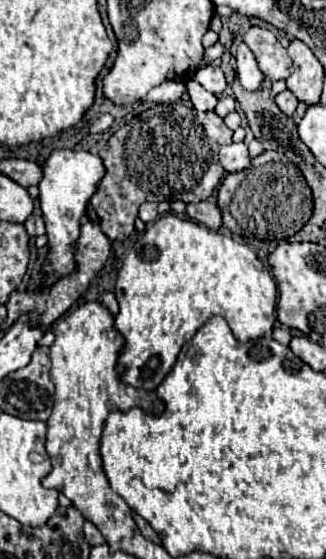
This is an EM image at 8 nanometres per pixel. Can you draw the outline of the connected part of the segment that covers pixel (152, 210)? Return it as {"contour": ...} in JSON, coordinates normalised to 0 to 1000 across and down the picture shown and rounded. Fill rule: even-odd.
{"contour":[[[436,363],[429,367],[429,392],[442,399],[454,399],[454,395],[466,395],[479,388],[485,388],[485,363]]]}

